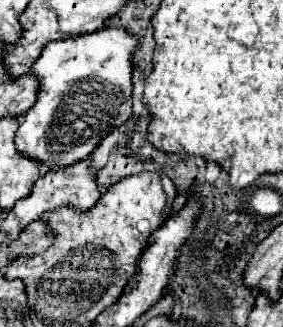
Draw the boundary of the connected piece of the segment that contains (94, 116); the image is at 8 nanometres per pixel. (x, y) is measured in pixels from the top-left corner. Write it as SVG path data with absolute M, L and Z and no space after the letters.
M102 27L88 35L68 37L46 45L40 59L32 67L34 75L38 75L40 79L40 93L36 103L20 119L20 127L16 131L18 151L24 151L28 157L40 159L46 169L70 165L70 161L88 157L108 133L112 133L132 115L132 61L138 45L138 37L128 33L124 27Z

